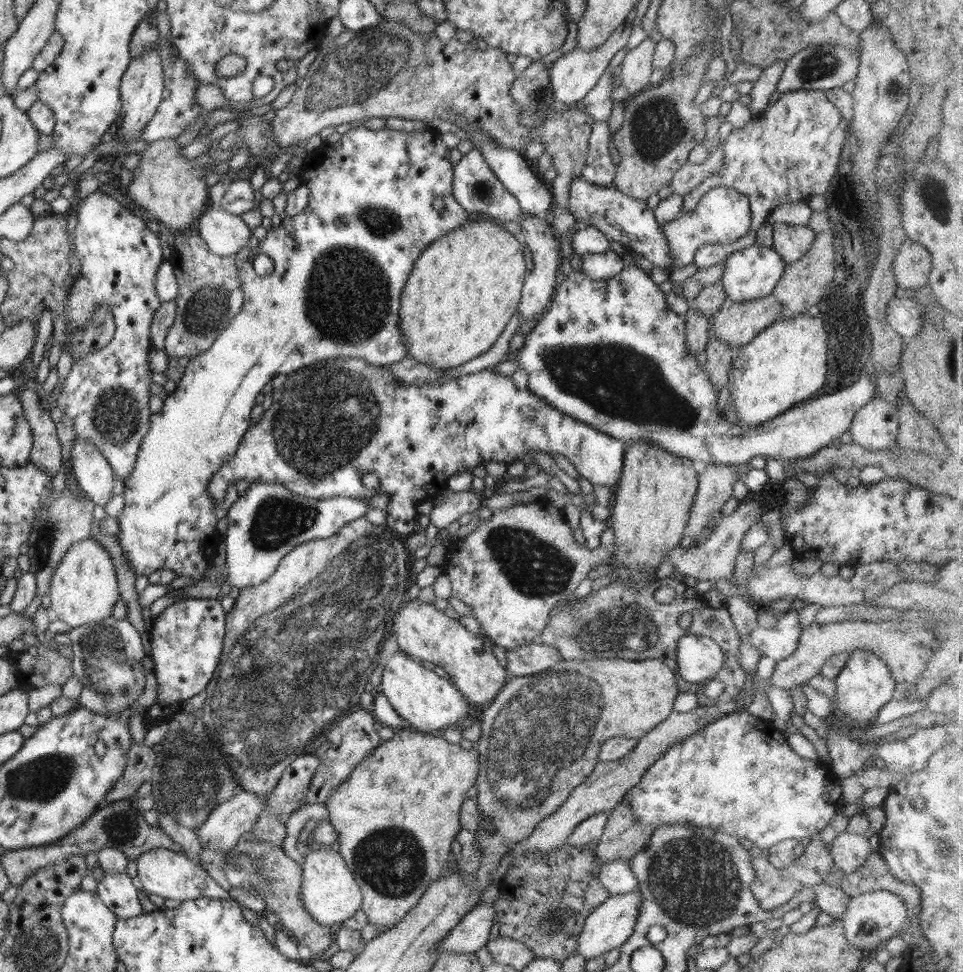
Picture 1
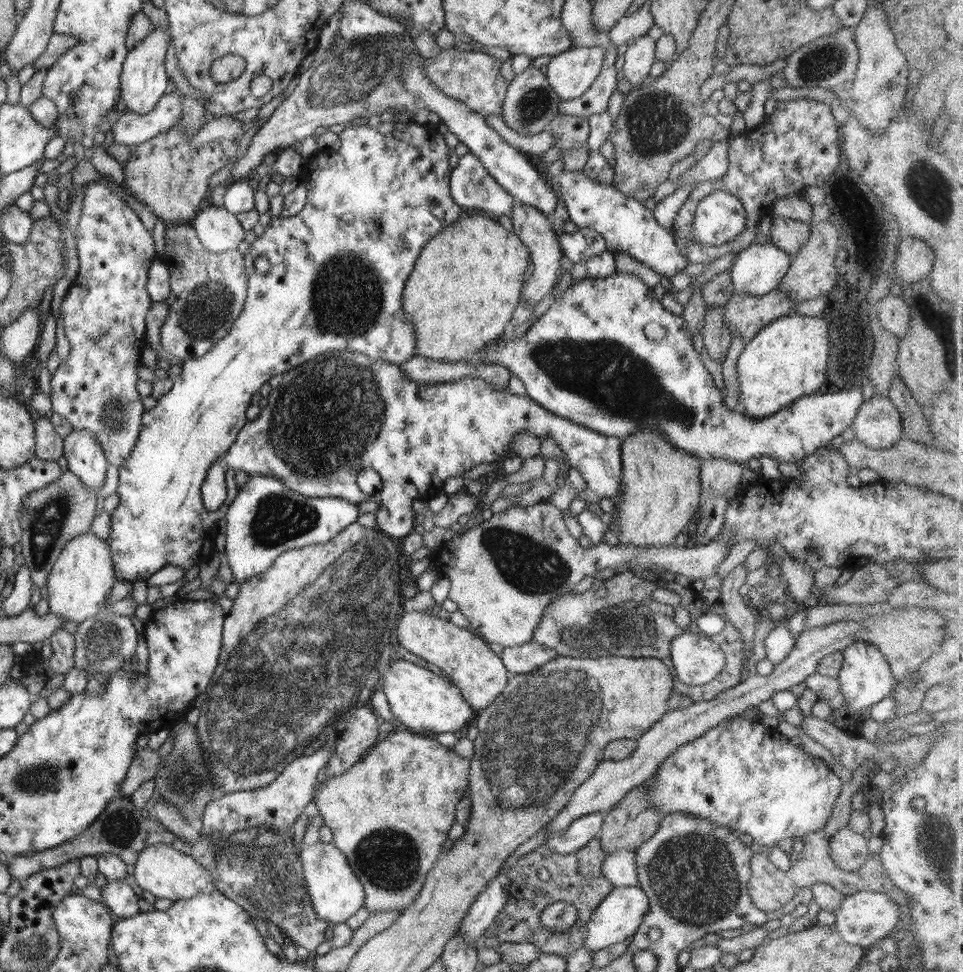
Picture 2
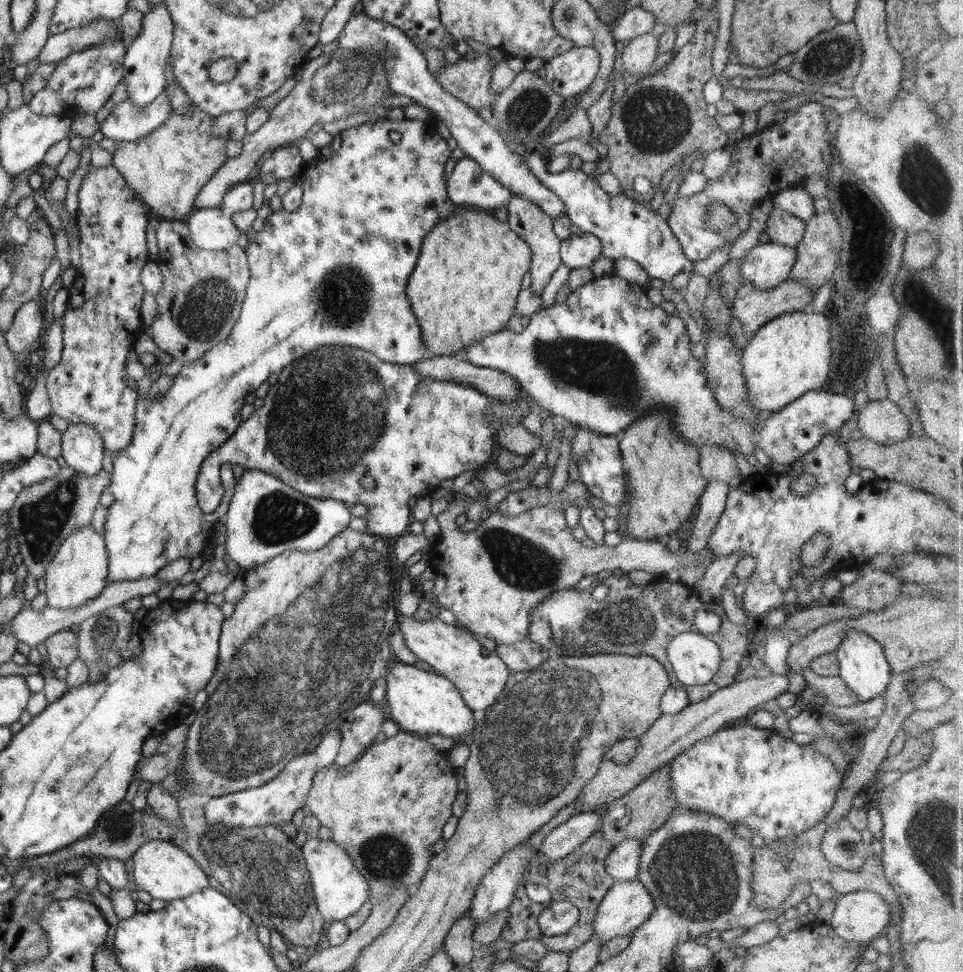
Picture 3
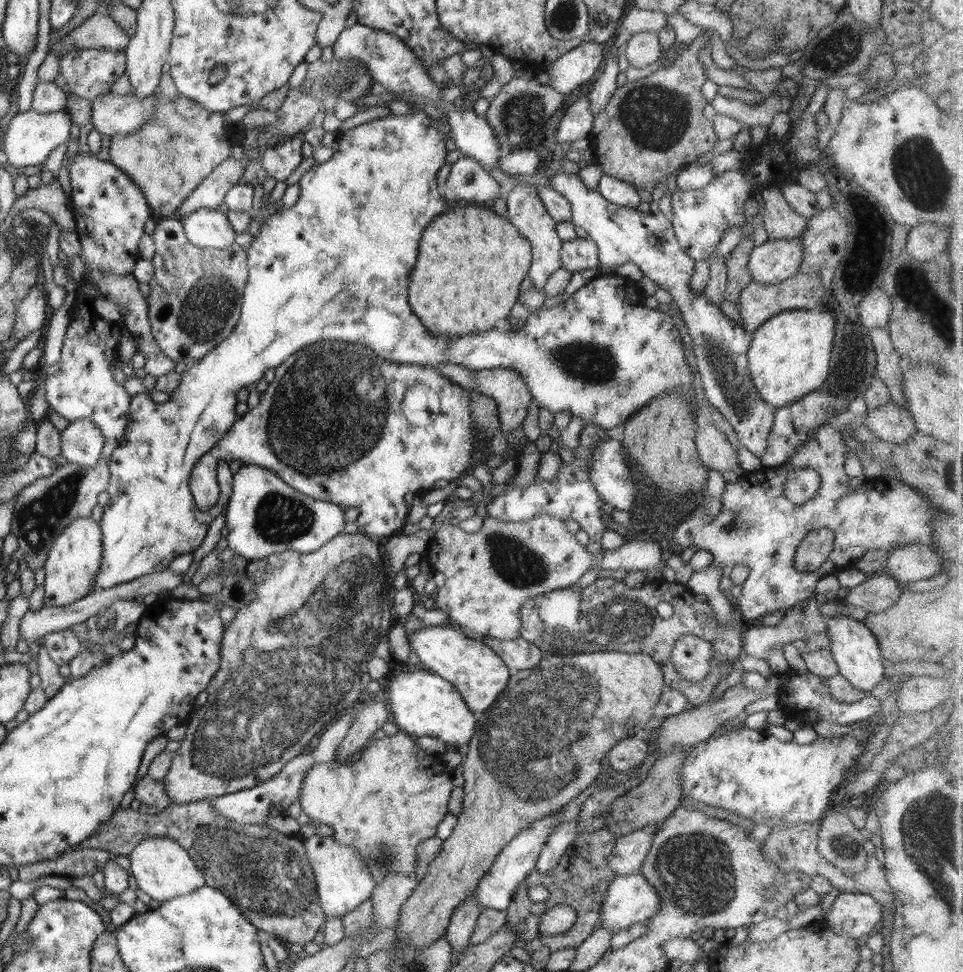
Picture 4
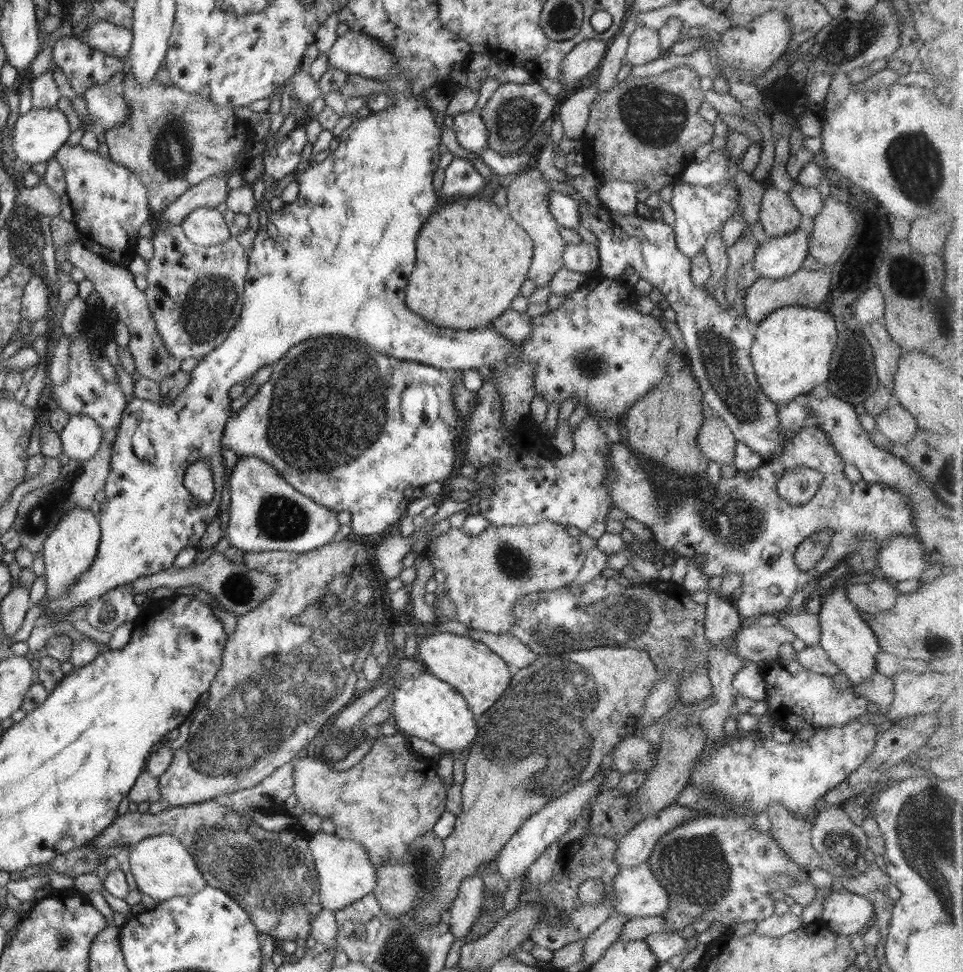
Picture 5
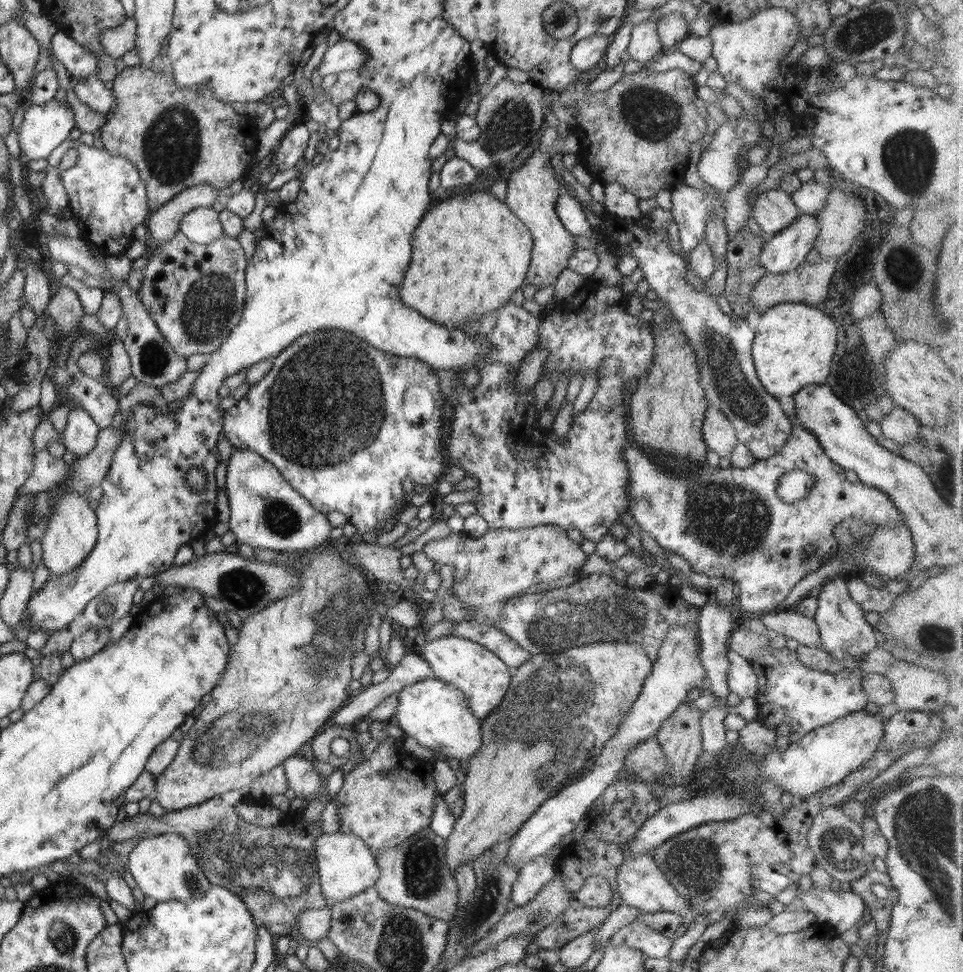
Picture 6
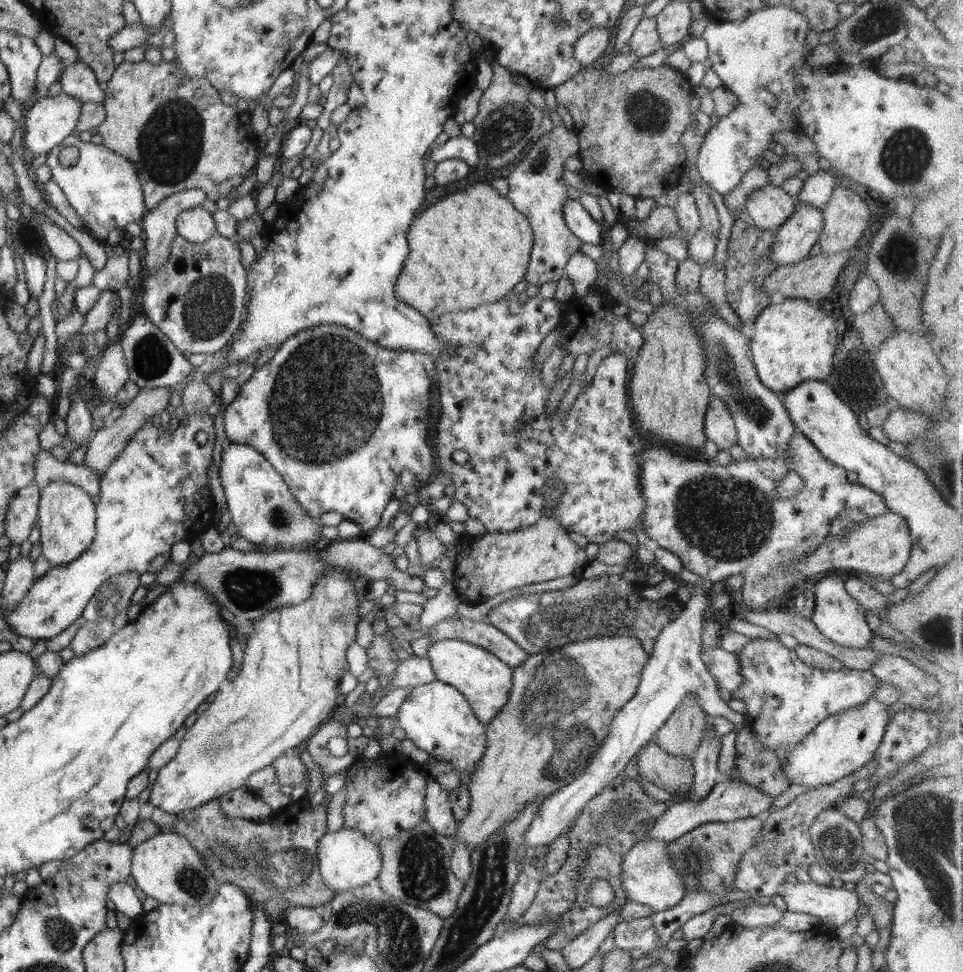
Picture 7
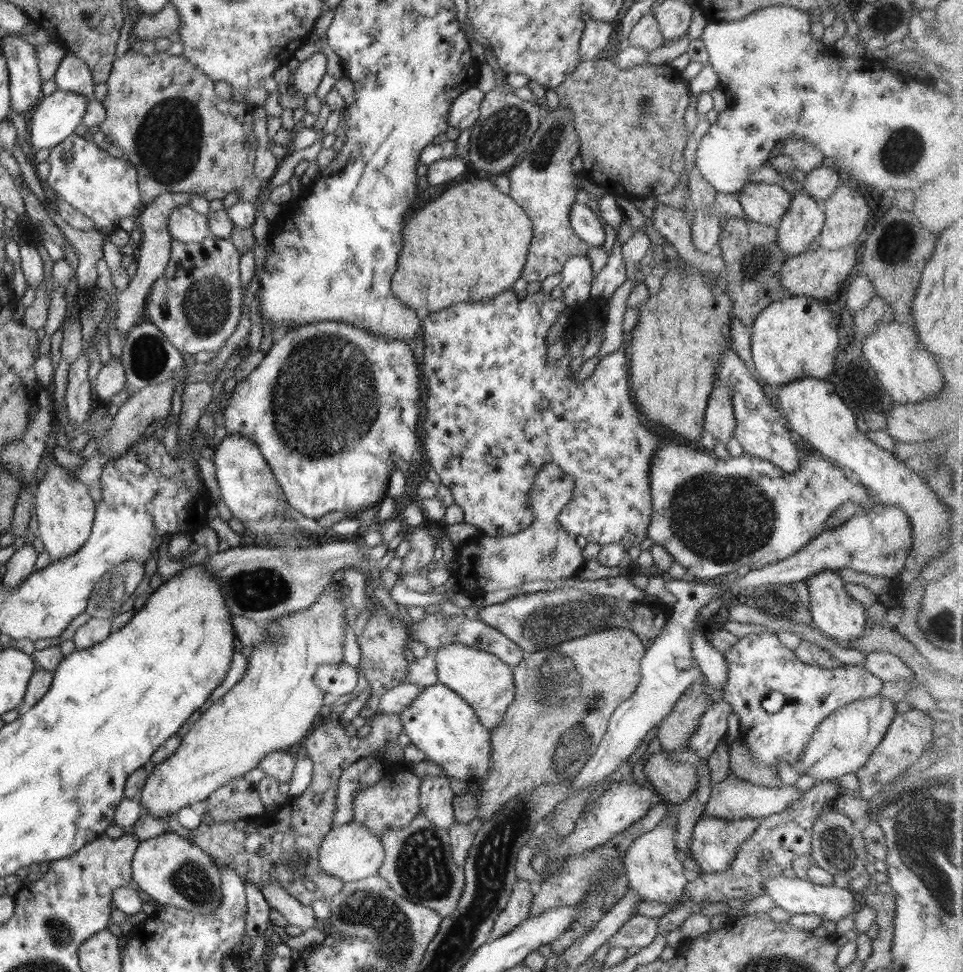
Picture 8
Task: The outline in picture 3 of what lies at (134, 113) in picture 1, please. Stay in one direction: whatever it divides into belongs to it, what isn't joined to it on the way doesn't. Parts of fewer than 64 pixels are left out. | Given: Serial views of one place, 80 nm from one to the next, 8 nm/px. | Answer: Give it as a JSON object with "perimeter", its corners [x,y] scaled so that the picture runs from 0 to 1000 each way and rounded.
{"perimeter":[[[170,3],[157,4],[157,9],[148,13],[147,30],[143,38],[135,45],[130,56],[128,82],[133,103],[141,107],[141,111],[152,111],[171,96],[173,83],[170,75],[178,60],[178,46],[181,41],[179,23],[179,17]]]}

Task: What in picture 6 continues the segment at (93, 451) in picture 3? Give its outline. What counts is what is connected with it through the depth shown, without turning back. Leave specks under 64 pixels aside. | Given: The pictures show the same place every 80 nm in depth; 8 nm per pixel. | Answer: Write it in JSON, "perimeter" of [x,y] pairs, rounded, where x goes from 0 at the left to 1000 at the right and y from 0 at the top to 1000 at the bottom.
{"perimeter":[[[75,418],[62,452],[67,457],[70,465],[84,470],[98,461],[103,442],[103,438],[97,433],[92,424],[86,420]]]}

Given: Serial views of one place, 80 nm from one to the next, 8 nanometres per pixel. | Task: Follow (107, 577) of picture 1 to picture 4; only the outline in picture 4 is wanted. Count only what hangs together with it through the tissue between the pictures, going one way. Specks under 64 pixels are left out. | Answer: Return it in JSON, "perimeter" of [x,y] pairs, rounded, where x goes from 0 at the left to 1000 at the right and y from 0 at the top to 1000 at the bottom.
{"perimeter":[[[94,532],[75,535],[75,539],[62,548],[47,576],[48,597],[45,601],[47,614],[44,624],[64,623],[79,619],[98,608],[98,595],[104,588],[108,564],[105,543]]]}

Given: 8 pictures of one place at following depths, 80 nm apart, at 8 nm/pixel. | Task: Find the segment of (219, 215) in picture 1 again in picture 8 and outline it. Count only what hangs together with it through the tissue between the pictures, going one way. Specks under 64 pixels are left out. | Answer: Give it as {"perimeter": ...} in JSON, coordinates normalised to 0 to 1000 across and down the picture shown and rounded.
{"perimeter":[[[195,211],[179,215],[173,236],[179,247],[183,246],[193,251],[206,251],[219,240],[215,221],[201,217]]]}

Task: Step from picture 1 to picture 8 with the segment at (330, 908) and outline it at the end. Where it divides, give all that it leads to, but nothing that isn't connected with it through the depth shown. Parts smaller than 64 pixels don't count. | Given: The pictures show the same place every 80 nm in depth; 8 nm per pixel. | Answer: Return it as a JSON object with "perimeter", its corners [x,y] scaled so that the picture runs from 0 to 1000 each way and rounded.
{"perimeter":[[[368,845],[346,851],[333,865],[331,872],[331,890],[346,902],[353,904],[356,909],[376,905],[394,897],[400,884],[397,865],[381,850]]]}

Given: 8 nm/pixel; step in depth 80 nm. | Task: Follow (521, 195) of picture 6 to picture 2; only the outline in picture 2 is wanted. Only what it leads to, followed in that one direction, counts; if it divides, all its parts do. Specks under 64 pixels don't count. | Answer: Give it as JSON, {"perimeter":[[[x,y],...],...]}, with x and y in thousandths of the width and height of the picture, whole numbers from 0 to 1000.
{"perimeter":[[[537,209],[533,212],[531,224],[533,240],[548,254],[549,263],[552,266],[552,272],[555,272],[555,279],[548,286],[548,291],[544,292],[542,303],[544,303],[545,310],[550,314],[550,317],[557,317],[557,314],[565,305],[573,300],[580,288],[585,257],[578,241],[569,228],[569,222],[558,217],[557,214]]]}

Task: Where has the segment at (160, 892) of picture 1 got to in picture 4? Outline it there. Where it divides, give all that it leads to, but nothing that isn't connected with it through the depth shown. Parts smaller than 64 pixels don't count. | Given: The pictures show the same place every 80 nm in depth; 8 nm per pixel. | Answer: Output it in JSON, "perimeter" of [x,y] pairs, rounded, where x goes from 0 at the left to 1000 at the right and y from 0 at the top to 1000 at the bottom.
{"perimeter":[[[156,861],[146,864],[133,881],[136,885],[133,897],[139,901],[145,916],[160,926],[170,928],[205,917],[215,910],[195,876],[178,862]]]}

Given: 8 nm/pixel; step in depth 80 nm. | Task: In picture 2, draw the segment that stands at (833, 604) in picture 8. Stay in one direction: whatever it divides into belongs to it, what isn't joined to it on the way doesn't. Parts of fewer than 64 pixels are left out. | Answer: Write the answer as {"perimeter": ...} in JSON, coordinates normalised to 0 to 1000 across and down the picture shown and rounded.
{"perimeter":[[[891,658],[891,660],[883,663],[873,673],[876,676],[876,681],[874,681],[869,699],[879,717],[882,734],[888,735],[895,741],[901,727],[913,723],[917,718],[926,716],[931,700],[928,698],[922,681],[914,673],[914,669],[906,663]]]}

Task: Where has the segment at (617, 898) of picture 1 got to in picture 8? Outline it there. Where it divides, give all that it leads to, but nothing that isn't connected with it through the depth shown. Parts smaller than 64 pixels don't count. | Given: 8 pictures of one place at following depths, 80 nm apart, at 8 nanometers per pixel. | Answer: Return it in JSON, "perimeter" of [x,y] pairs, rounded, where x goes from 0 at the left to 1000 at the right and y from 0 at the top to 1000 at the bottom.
{"perimeter":[[[697,832],[677,854],[671,855],[656,865],[647,883],[646,888],[653,913],[658,915],[669,928],[695,929],[711,918],[713,903],[709,898],[709,888],[704,882],[702,860],[699,857],[695,840],[697,840]]]}

